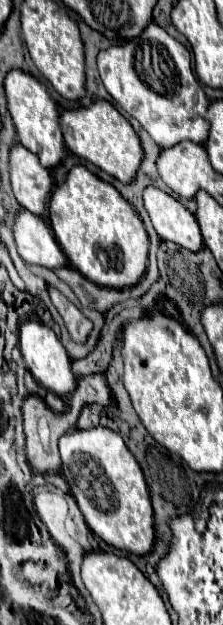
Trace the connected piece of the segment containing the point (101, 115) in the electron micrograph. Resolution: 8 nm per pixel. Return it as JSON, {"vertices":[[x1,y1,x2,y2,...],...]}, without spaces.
{"vertices":[[97,99,89,107,65,109,59,121,61,121,65,145,71,153,75,153,85,161,91,161,95,167,103,169,105,173,117,177,123,183,133,181,135,171,143,159,143,149,131,123,109,101]]}

